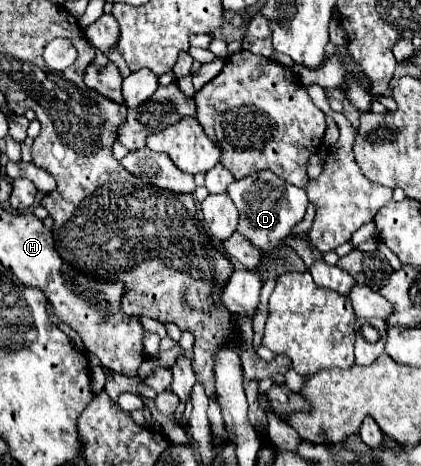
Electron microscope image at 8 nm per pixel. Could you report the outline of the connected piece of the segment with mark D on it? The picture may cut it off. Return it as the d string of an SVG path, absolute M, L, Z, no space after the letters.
M257 172L243 180L235 180L231 186L227 186L227 192L239 210L237 232L261 248L265 252L265 260L277 250L279 242L289 236L291 228L303 220L309 204L305 190L287 184L273 172Z

